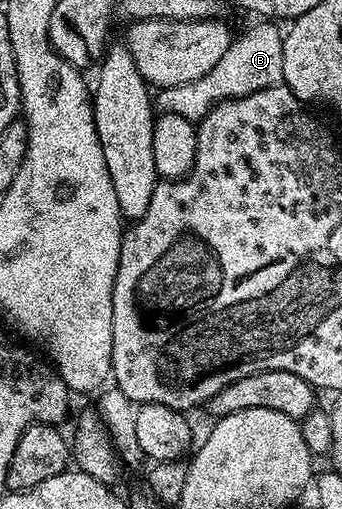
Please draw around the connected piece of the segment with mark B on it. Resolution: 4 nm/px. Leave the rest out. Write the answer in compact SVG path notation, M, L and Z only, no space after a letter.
M262 19L259 25L251 27L247 33L242 33L233 38L224 51L216 67L208 71L208 75L200 75L192 83L184 83L176 87L158 89L156 93L156 105L159 110L184 115L188 120L197 122L212 106L228 97L243 97L249 93L255 93L266 89L270 85L283 84L284 75L284 36L283 30L277 29L275 22L270 19Z

